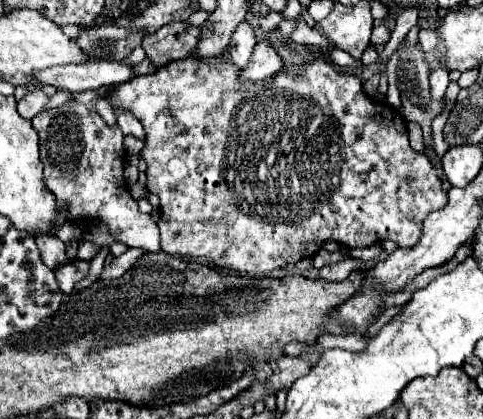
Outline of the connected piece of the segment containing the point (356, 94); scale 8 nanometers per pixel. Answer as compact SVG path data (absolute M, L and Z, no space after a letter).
M217 55L215 59L203 59L203 57L197 57L197 59L195 59L195 57L177 59L177 61L171 61L171 63L163 65L163 67L159 67L159 69L157 69L155 73L151 73L151 75L141 75L141 77L131 79L129 83L119 85L119 87L111 93L111 97L109 97L111 105L115 105L115 103L123 105L123 107L125 107L127 111L131 111L131 113L143 123L143 127L145 127L145 133L147 133L147 135L145 135L145 147L143 147L141 155L143 155L143 159L145 159L147 165L149 165L147 171L145 171L145 173L147 173L147 189L149 189L149 193L157 193L159 199L161 199L161 203L159 203L159 215L161 215L161 219L159 219L159 223L157 223L159 229L161 229L161 251L165 251L165 253L169 253L169 255L207 257L207 259L213 261L217 267L225 267L225 269L239 271L241 275L249 274L257 277L258 275L268 275L273 269L283 269L285 265L297 263L299 259L313 257L313 255L321 249L321 245L323 245L325 241L329 241L329 239L333 239L333 241L337 241L337 243L341 243L341 245L347 245L347 247L369 247L369 245L381 243L381 241L385 241L385 239L397 243L397 247L411 247L413 243L417 243L417 239L421 237L421 223L423 223L425 215L429 215L429 211L442 209L443 205L447 204L447 192L443 191L443 185L441 185L441 181L439 181L439 177L437 177L437 173L435 173L435 169L431 167L429 159L427 159L423 153L415 151L415 149L409 145L407 123L405 123L403 115L399 113L399 109L389 107L389 105L383 105L381 101L375 101L375 99L371 99L371 97L365 97L363 85L361 85L361 79L359 79L359 77L339 73L339 71L333 67L333 63L329 63L329 61L327 61L325 57L321 57L321 55L311 55L301 67L295 67L295 69L289 69L289 71L279 71L279 73L275 73L273 77L263 79L263 81L245 81L245 83L243 83L243 81L239 79L239 71L241 71L241 69L237 69L237 65L231 63L225 55Z

